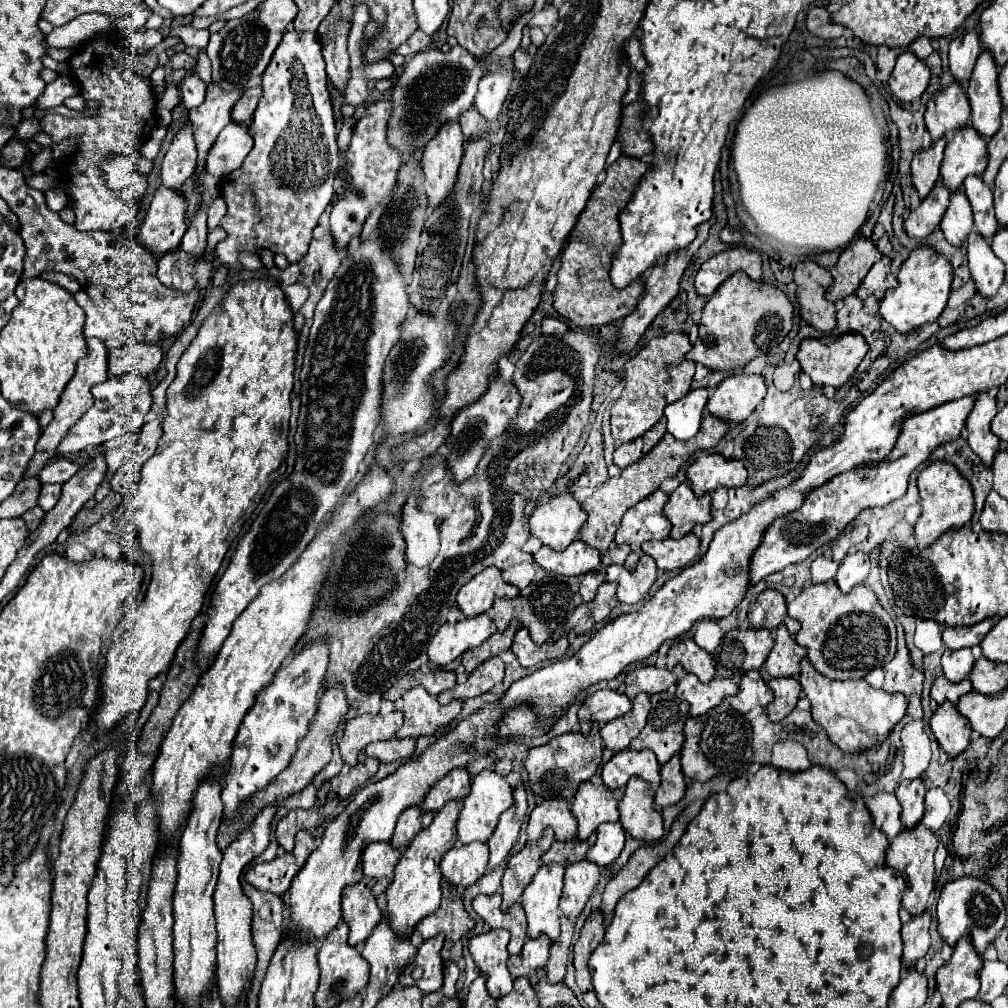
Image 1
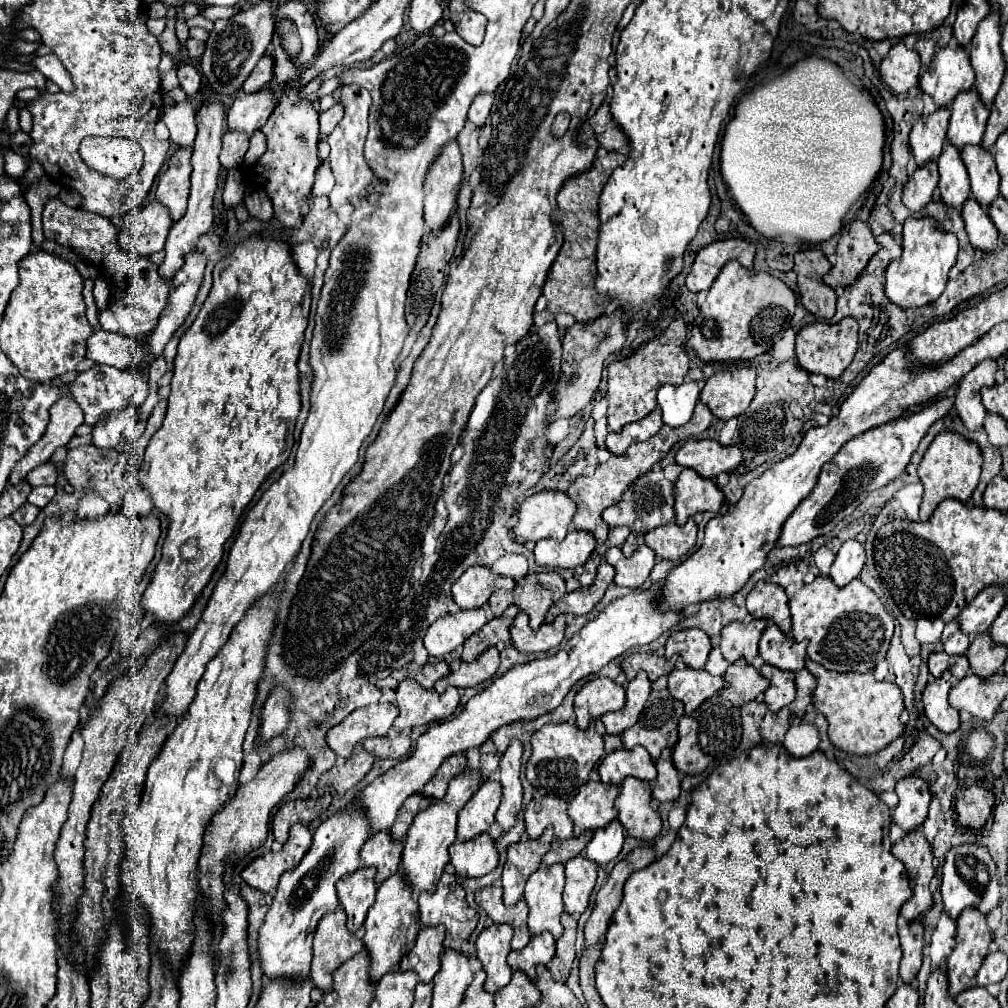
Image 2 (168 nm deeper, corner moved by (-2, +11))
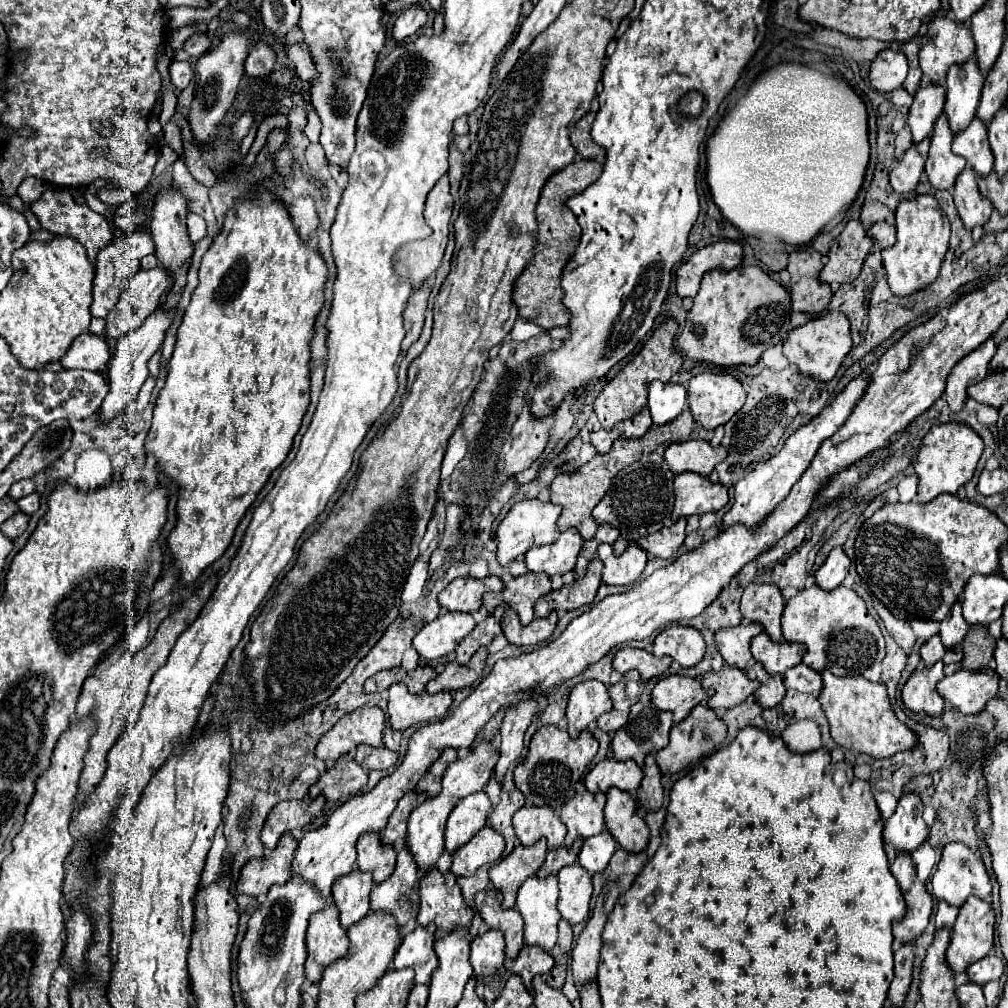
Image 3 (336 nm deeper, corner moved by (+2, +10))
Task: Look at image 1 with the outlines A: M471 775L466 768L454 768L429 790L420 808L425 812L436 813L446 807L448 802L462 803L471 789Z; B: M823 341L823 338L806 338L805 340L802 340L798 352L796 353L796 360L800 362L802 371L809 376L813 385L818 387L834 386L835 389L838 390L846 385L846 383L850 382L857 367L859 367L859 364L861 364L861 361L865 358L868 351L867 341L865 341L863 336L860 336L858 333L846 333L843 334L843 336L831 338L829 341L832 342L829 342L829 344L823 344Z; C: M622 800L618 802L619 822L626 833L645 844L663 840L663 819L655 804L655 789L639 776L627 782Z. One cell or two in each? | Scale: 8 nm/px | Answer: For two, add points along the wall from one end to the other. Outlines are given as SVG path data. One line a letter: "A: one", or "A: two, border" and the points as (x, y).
A: one
B: one
C: one

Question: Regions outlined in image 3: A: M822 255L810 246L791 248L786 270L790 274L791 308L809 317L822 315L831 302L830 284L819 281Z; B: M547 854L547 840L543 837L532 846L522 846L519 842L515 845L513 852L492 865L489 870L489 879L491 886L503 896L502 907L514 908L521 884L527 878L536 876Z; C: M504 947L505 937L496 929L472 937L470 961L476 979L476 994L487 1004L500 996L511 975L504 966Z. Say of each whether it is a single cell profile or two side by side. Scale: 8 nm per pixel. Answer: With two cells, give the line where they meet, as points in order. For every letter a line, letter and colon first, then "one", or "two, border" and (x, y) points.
A: one
B: one
C: one

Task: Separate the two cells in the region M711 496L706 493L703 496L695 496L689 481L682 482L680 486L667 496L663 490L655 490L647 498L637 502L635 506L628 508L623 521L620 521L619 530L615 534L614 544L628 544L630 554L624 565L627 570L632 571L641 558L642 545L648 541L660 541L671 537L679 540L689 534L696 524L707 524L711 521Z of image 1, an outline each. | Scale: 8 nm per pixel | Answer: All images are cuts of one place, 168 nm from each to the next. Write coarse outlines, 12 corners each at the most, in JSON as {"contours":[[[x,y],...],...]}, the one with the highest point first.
{"contours":[[[689,481],[668,496],[663,515],[679,540],[711,521],[711,496]],[[655,490],[628,508],[614,544],[628,544],[632,571],[642,545],[670,537],[668,496]]]}

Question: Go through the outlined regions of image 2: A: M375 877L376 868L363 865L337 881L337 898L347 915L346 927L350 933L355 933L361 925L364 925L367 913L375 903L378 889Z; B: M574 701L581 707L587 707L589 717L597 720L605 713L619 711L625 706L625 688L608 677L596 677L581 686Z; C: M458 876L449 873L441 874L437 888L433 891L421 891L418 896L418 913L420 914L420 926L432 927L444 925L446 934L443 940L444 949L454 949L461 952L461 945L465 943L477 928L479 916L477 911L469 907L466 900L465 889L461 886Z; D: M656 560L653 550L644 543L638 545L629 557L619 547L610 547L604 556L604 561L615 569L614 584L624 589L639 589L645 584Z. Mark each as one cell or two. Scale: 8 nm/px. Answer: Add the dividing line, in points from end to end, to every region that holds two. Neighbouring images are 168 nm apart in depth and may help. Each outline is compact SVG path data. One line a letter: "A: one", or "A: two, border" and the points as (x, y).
A: one
B: one
C: one
D: one

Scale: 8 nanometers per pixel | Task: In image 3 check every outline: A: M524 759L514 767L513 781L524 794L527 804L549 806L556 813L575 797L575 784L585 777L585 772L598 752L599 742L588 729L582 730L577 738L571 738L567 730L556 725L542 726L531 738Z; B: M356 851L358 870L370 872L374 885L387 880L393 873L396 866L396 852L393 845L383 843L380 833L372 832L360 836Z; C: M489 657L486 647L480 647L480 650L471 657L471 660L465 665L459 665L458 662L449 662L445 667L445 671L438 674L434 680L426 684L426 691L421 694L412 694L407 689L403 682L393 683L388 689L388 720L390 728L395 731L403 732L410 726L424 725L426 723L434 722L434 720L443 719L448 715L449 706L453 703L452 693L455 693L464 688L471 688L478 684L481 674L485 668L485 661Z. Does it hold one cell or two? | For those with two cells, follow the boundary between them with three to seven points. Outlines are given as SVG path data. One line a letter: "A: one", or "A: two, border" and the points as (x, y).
A: one
B: one
C: two, border (425, 691), (436, 693), (447, 689), (452, 692)

